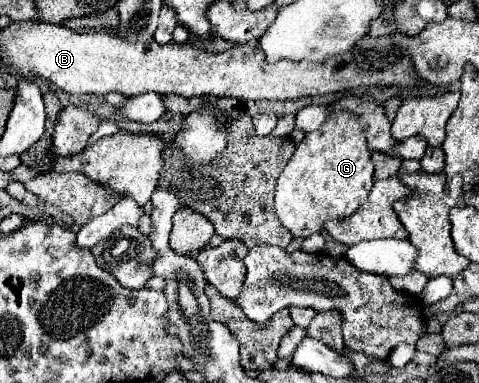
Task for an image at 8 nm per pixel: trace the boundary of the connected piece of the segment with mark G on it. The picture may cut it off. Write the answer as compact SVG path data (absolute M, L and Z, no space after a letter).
M350 112L332 114L318 130L308 132L306 138L296 146L294 156L284 166L278 184L276 184L276 216L290 230L292 238L308 238L312 234L320 234L324 230L326 220L340 220L344 216L354 214L368 198L374 184L374 164L370 160L370 152L366 148L366 136L362 122Z

